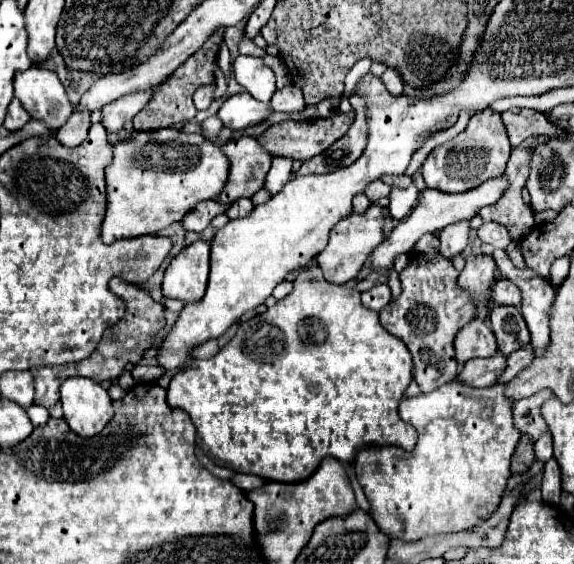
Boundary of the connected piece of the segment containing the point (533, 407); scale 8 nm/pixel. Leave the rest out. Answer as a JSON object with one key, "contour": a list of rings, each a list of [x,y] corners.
{"contour":[[[543,389],[539,393],[535,393],[533,397],[521,399],[513,405],[513,421],[515,421],[515,429],[521,431],[521,435],[527,435],[531,443],[535,443],[545,431],[547,425],[541,417],[541,405],[543,401],[547,401],[551,395],[551,391]]]}

